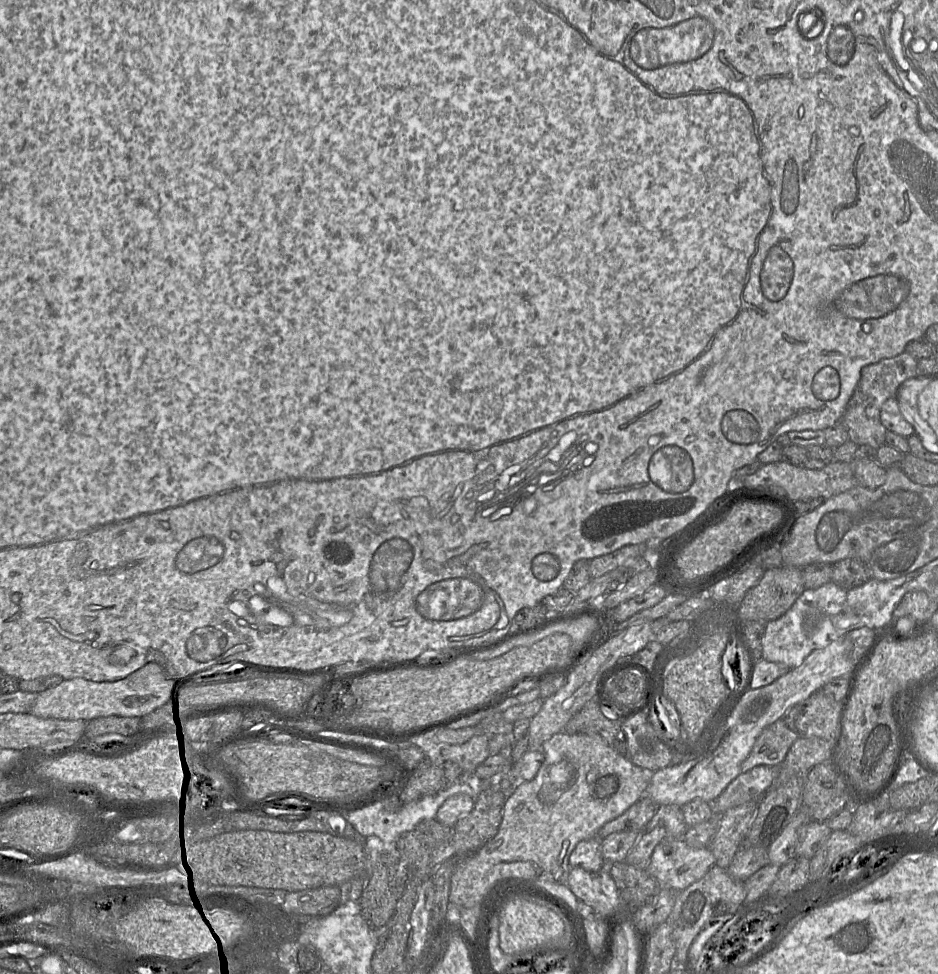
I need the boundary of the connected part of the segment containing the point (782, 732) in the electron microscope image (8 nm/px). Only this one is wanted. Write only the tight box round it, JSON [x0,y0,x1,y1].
[741,718,798,773]

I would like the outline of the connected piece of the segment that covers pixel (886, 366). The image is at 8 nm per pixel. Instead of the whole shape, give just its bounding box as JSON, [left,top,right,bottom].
[842,352,918,449]

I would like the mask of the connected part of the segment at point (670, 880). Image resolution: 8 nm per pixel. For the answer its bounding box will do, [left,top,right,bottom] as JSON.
[647,838,715,892]

